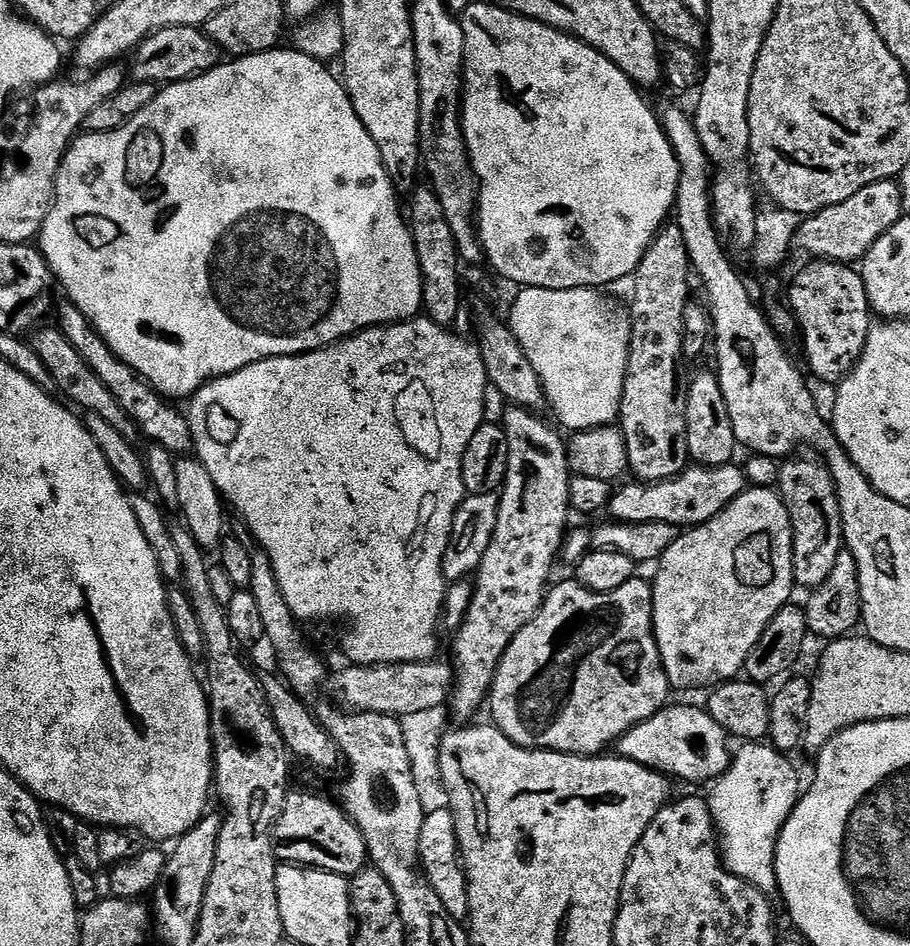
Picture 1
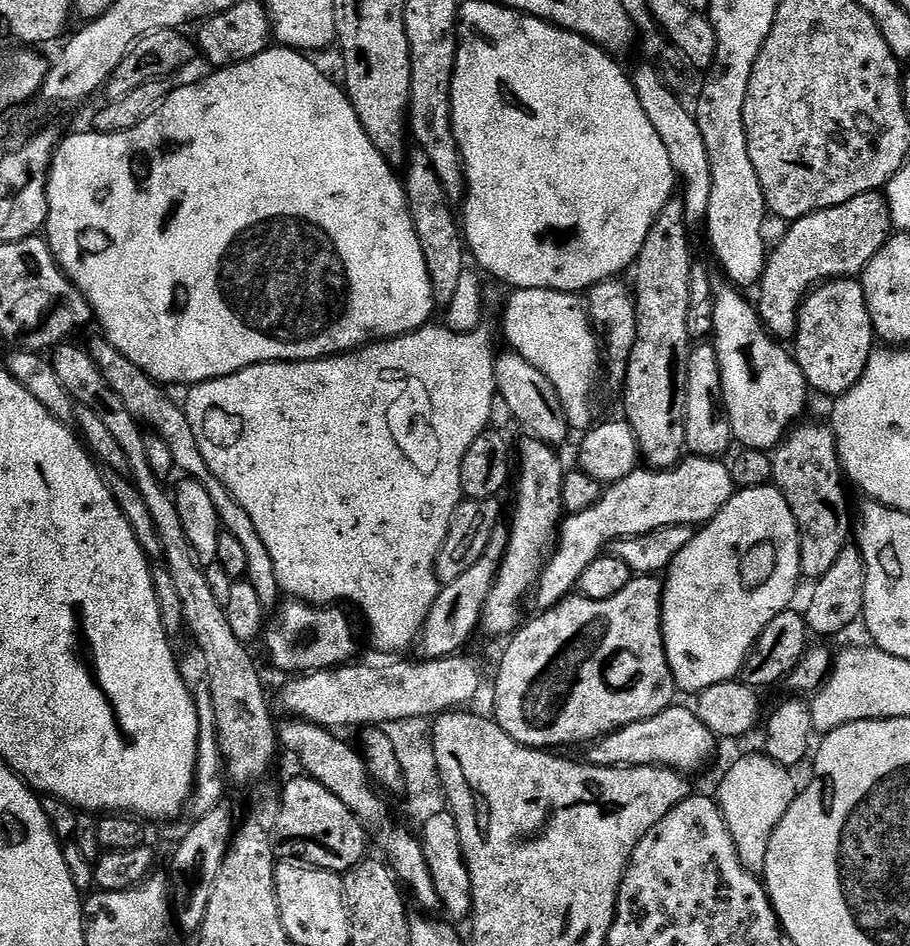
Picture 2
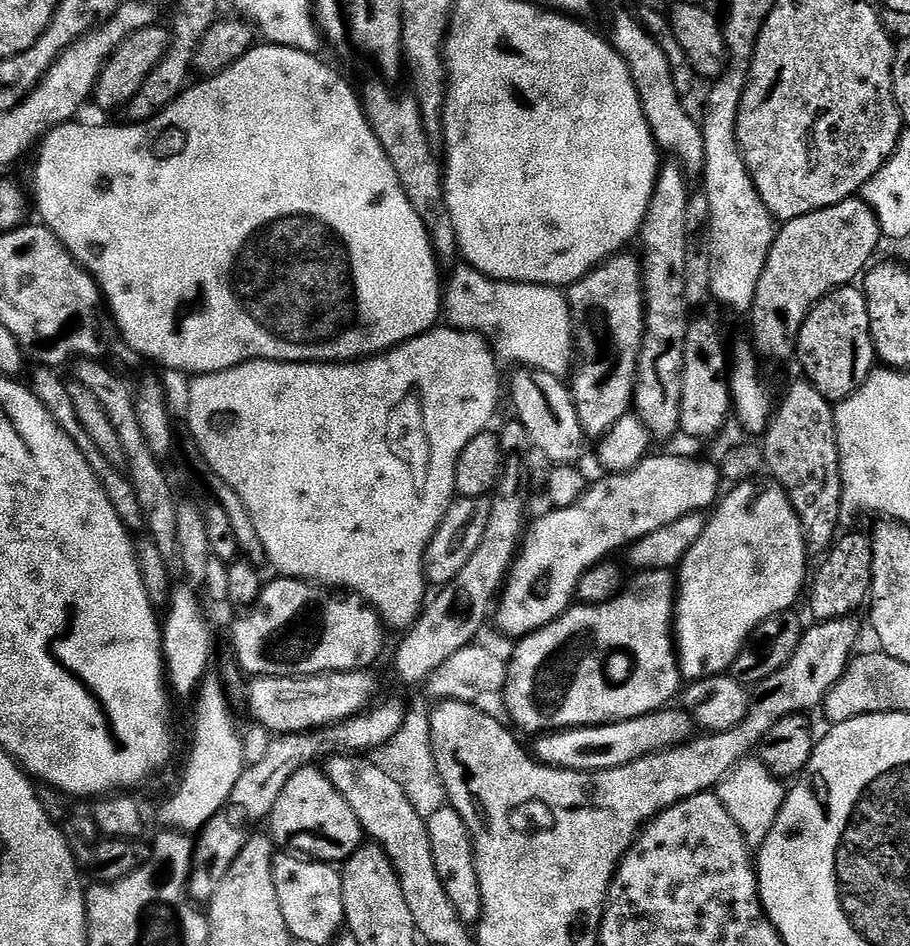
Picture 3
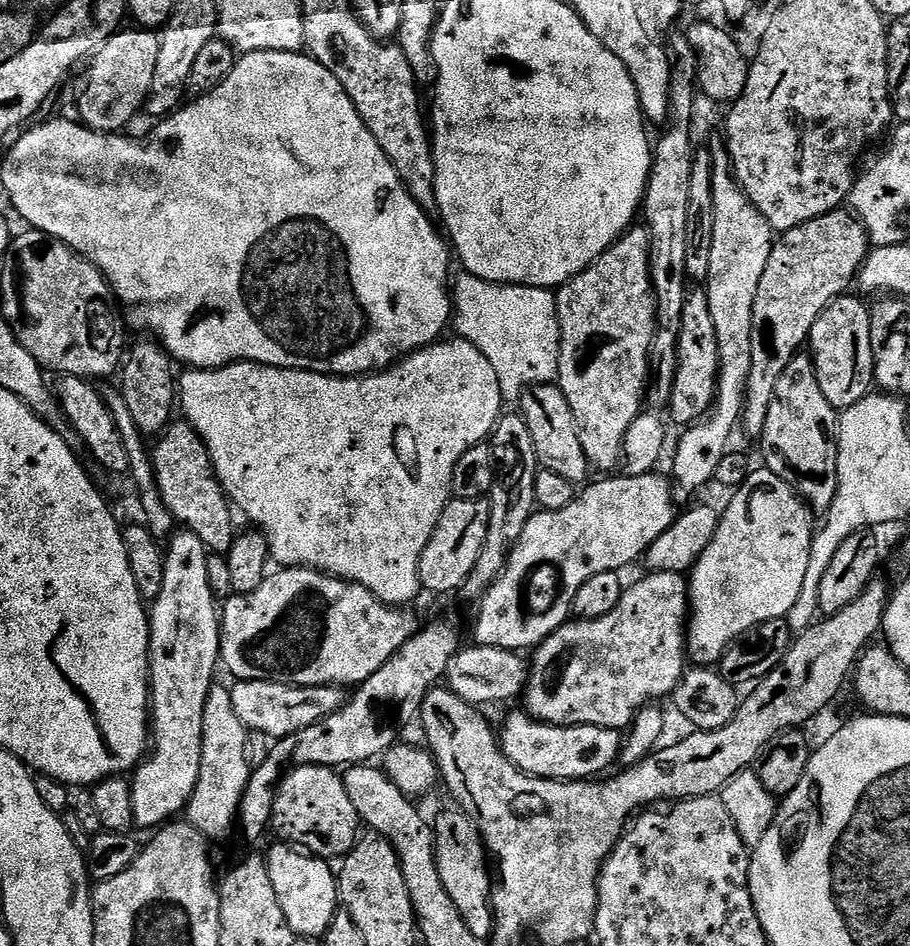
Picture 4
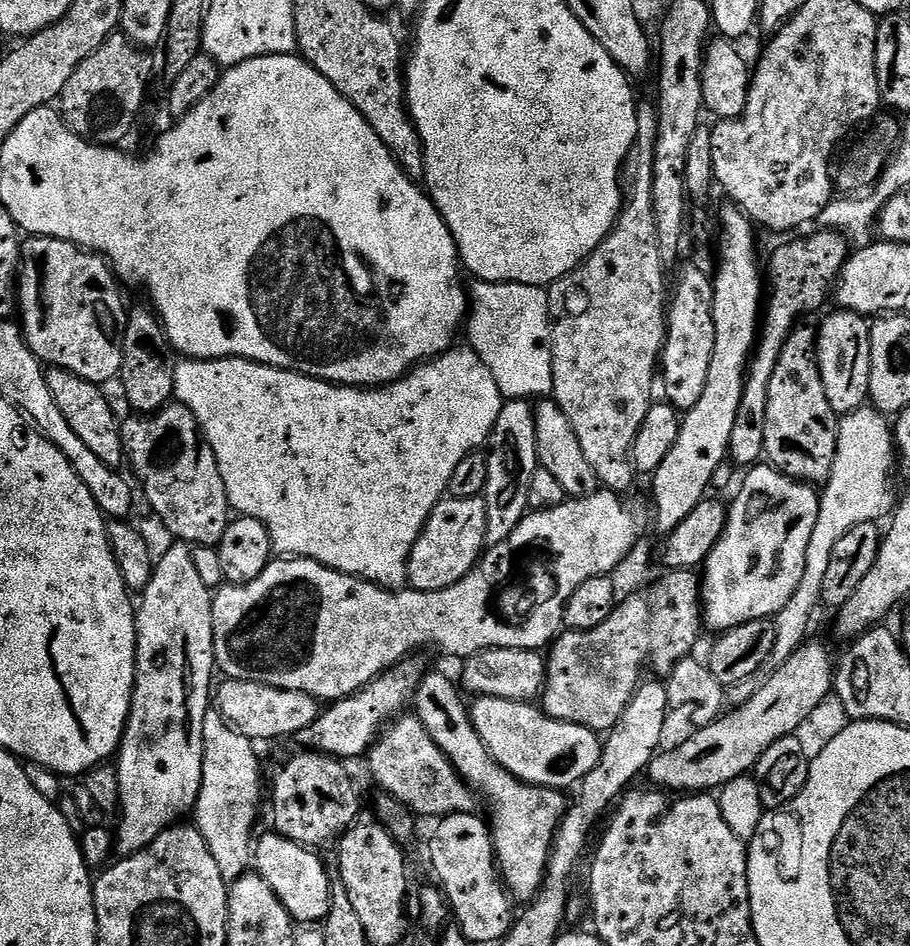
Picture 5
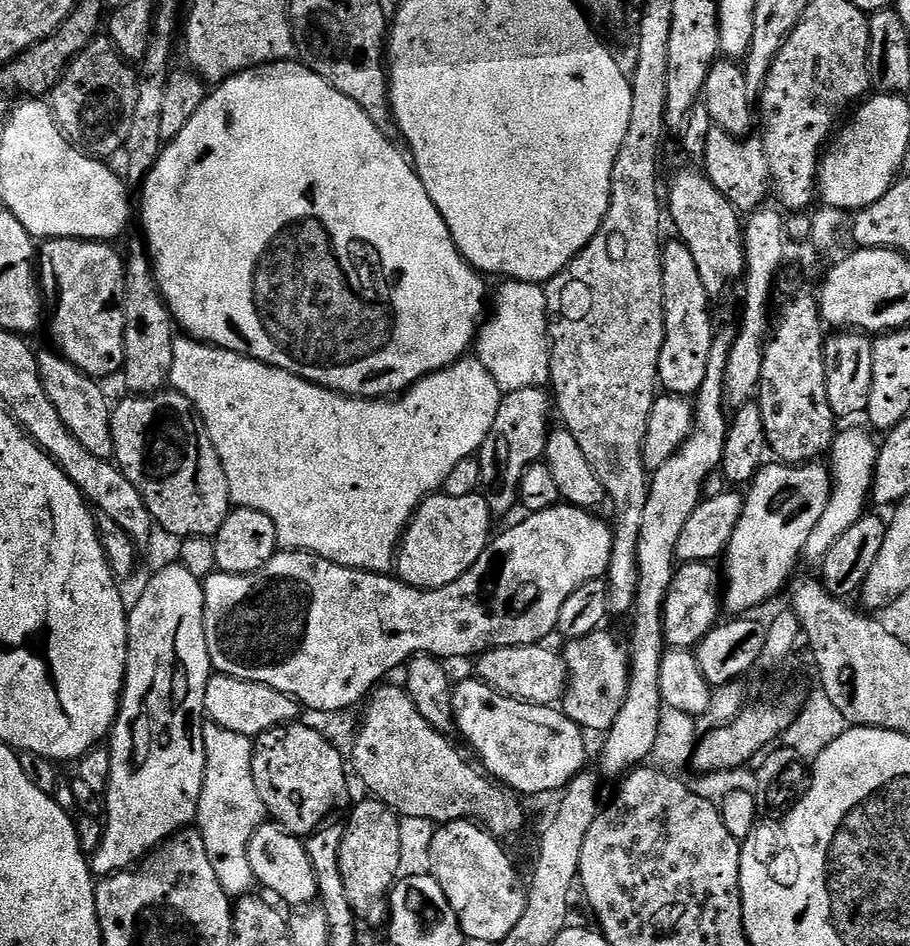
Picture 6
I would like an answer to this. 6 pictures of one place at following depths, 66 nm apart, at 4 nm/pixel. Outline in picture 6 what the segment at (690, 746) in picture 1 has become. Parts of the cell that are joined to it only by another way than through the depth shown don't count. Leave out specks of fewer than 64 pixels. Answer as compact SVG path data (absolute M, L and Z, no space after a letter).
M479 678L471 679L453 687L454 728L484 763L483 771L493 781L521 797L540 796L543 792L559 793L579 772L585 771L585 729L579 728L559 707L527 704L494 691Z

